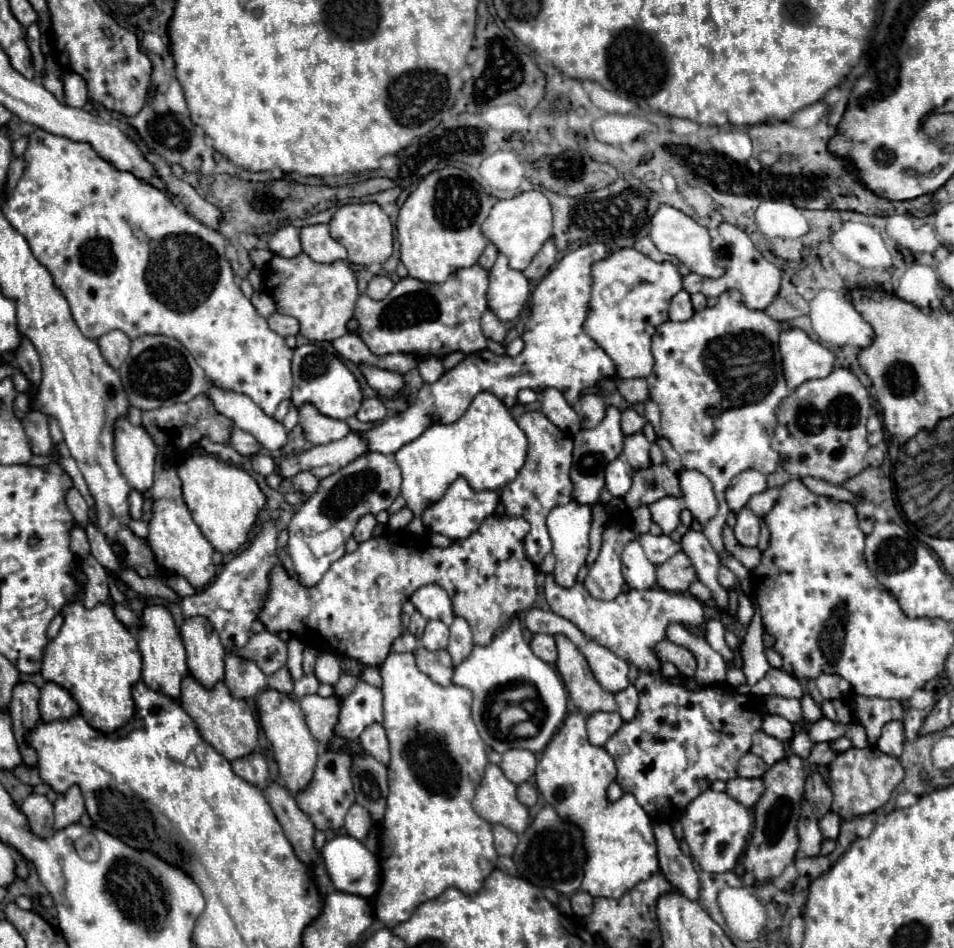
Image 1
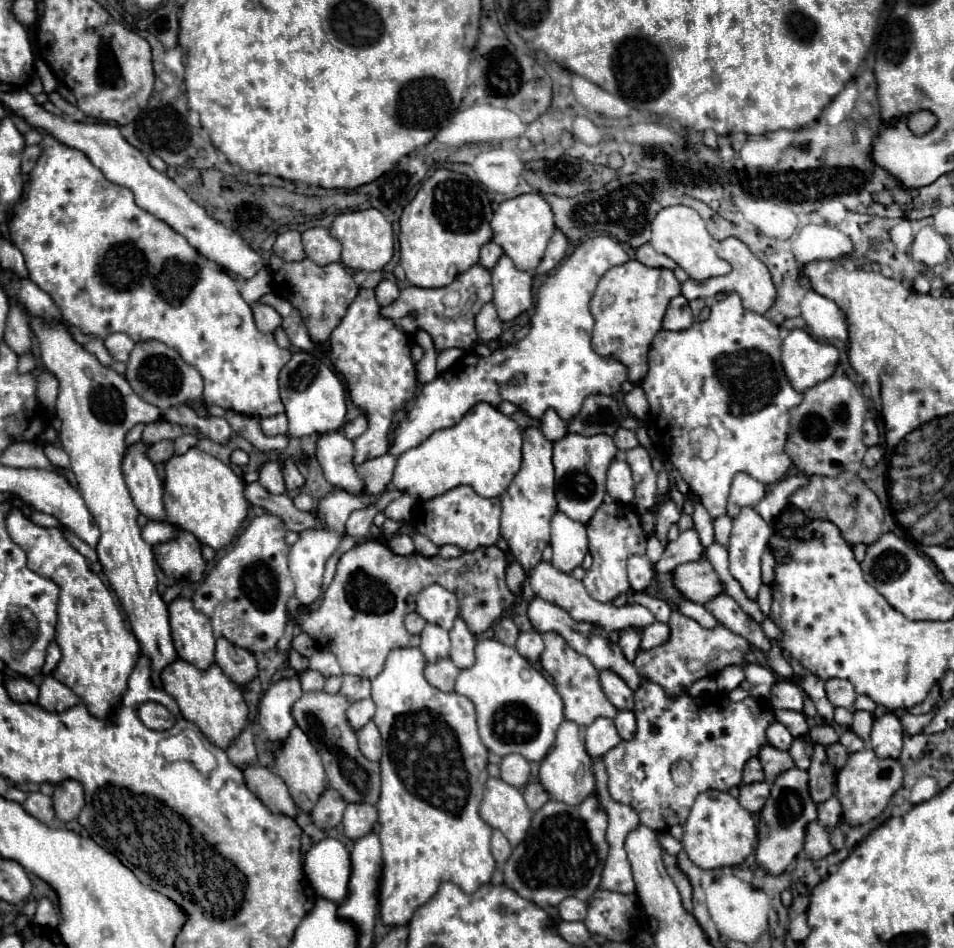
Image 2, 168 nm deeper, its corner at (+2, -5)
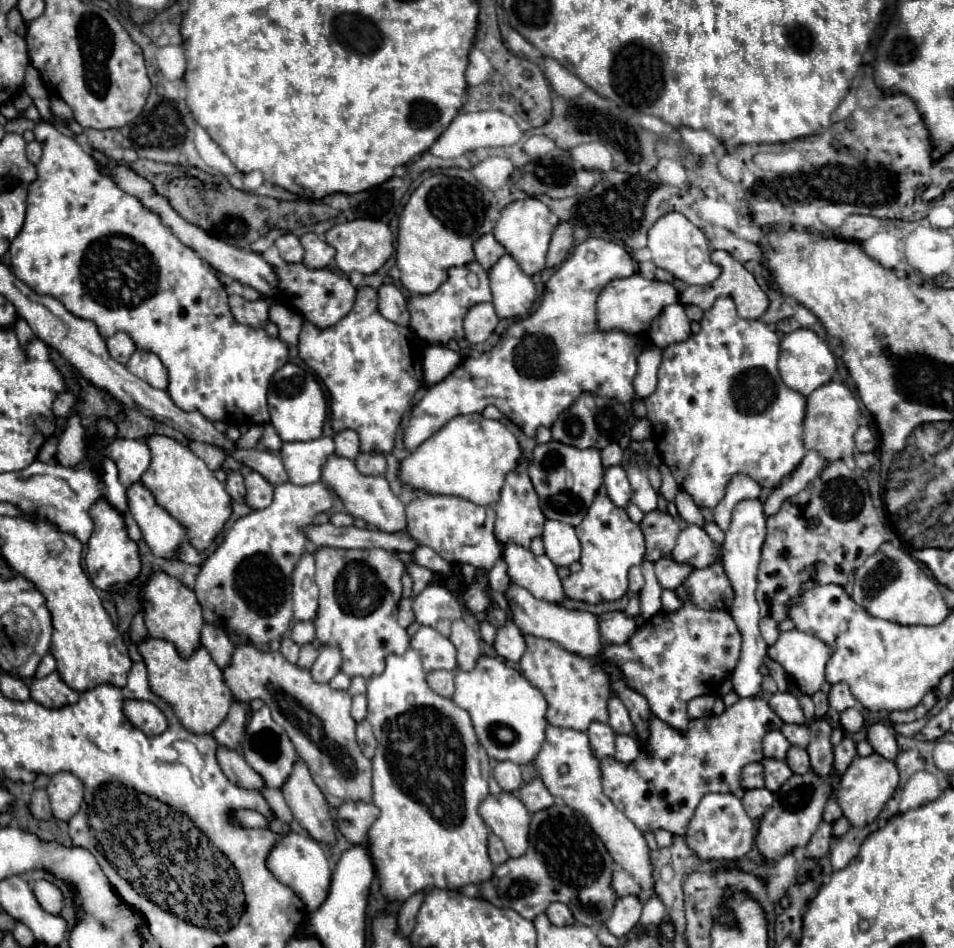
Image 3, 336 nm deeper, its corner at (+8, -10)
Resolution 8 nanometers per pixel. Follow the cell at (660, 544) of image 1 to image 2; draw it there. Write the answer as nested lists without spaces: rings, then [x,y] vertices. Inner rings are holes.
[[[687,529],[679,535],[677,541],[671,541],[665,547],[665,553],[663,553],[661,561],[657,563],[655,571],[657,573],[671,573],[677,565],[699,561],[703,557],[703,553],[705,553],[705,547],[701,545],[697,531]]]

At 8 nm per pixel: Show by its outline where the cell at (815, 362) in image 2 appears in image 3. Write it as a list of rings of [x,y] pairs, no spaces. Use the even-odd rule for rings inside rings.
[[[799,328],[799,330],[793,330],[783,336],[781,346],[779,346],[779,372],[781,372],[785,386],[789,386],[791,390],[797,390],[799,394],[809,396],[815,388],[819,388],[831,380],[835,368],[837,368],[837,364],[835,364],[833,352],[813,330]]]

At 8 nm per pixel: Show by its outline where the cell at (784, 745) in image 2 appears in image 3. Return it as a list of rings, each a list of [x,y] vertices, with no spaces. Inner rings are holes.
[[[771,730],[769,734],[765,734],[763,738],[763,756],[765,758],[775,758],[775,760],[783,760],[787,750],[789,750],[789,742],[787,738],[779,732],[779,730]]]

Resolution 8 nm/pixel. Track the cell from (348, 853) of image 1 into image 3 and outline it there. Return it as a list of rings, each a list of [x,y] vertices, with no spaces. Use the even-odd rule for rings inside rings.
[[[297,832],[285,834],[273,846],[273,850],[269,854],[269,860],[267,860],[267,866],[279,882],[287,884],[289,888],[293,888],[293,892],[297,896],[301,896],[307,910],[317,910],[317,906],[321,906],[321,902],[325,902],[325,894],[329,894],[331,868],[329,868],[327,852],[321,846],[321,842],[317,842],[313,838],[305,838]]]

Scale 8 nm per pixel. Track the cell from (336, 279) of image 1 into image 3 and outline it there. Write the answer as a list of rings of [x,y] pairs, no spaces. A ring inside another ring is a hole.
[[[287,264],[281,268],[273,268],[279,278],[279,294],[285,304],[297,310],[307,322],[317,328],[335,326],[349,310],[353,308],[357,290],[351,286],[347,276],[339,276],[333,270],[309,270],[305,264]]]

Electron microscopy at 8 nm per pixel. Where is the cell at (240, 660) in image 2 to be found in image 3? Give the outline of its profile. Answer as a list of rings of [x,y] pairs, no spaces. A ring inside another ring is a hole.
[[[205,624],[201,630],[201,646],[207,648],[207,652],[211,654],[211,658],[215,660],[215,664],[225,670],[225,666],[229,666],[229,662],[233,660],[233,642],[229,640],[227,632],[219,626],[211,626]]]

